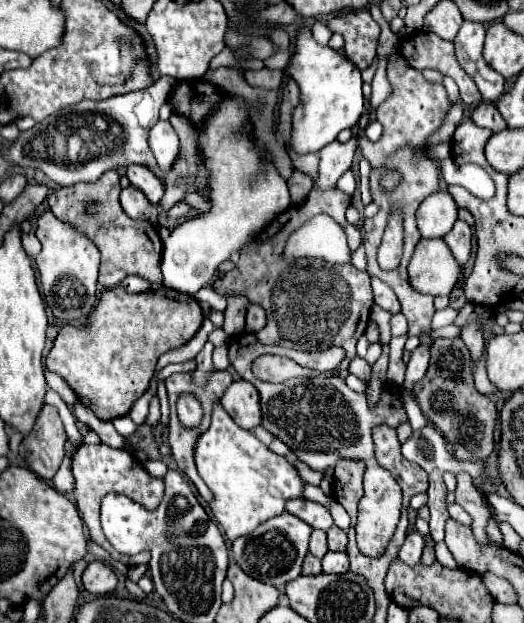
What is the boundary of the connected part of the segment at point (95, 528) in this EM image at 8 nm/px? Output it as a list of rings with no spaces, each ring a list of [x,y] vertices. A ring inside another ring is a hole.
[[[104,443],[80,445],[72,455],[72,475],[74,475],[74,493],[72,495],[76,499],[78,511],[80,511],[84,523],[88,527],[89,536],[92,537],[92,540],[96,541],[108,553],[112,553],[114,559],[122,561],[128,567],[148,563],[150,561],[148,551],[142,551],[142,553],[130,557],[130,555],[116,553],[116,549],[108,543],[102,527],[100,527],[100,501],[108,493],[120,493],[120,495],[130,497],[132,501],[138,501],[148,511],[154,511],[160,505],[162,497],[164,497],[164,481],[148,475],[146,469],[142,467],[142,463],[132,455],[132,451],[128,451],[128,449],[112,449],[112,447],[104,445]]]

